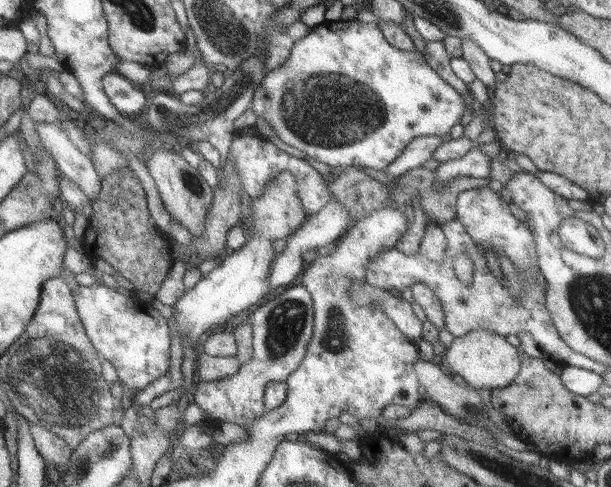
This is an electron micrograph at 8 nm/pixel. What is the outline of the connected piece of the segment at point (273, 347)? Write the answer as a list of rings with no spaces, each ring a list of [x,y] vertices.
[[[292,286],[274,300],[263,301],[249,314],[253,333],[253,354],[250,360],[241,363],[236,374],[216,382],[201,381],[195,388],[194,404],[203,410],[209,419],[198,424],[208,424],[211,428],[224,422],[245,426],[247,422],[267,411],[264,391],[270,382],[285,382],[302,362],[306,347],[313,338],[313,301],[304,286]]]

